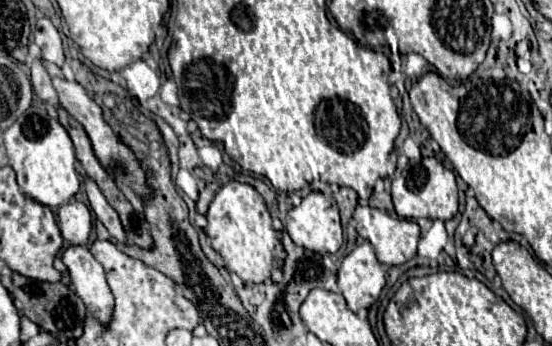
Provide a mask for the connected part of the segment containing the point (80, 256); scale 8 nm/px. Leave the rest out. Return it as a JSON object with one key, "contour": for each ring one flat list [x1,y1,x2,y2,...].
{"contour":[[79,245,65,249,61,259,69,269,71,283,75,285,77,295,83,299,87,313,107,329,113,313,113,293,105,281,101,263,91,255,87,247]]}

